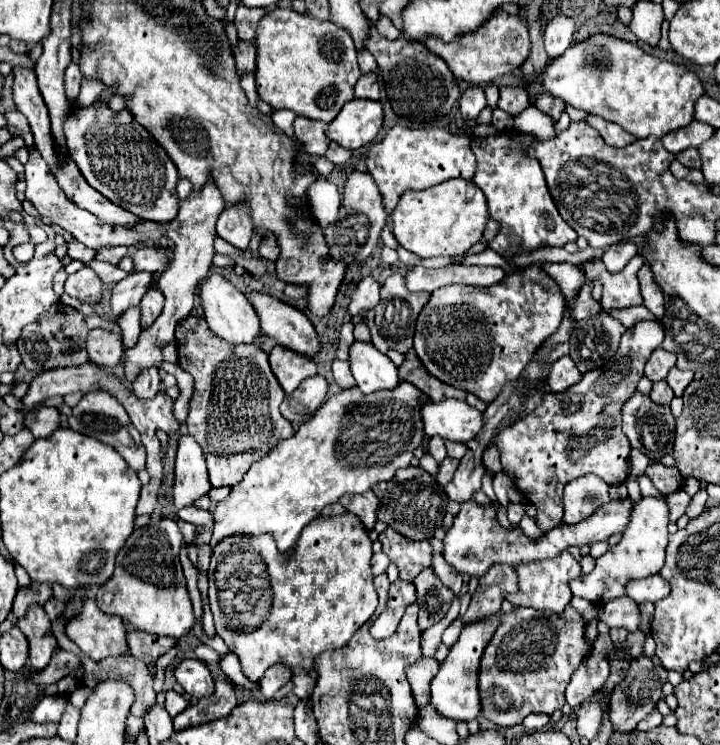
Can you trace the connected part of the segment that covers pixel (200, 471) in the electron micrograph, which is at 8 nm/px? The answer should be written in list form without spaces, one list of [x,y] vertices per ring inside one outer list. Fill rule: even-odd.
[[[179,435],[175,455],[175,485],[173,485],[173,503],[177,509],[193,505],[195,499],[207,495],[211,489],[205,457],[201,447],[191,435]]]

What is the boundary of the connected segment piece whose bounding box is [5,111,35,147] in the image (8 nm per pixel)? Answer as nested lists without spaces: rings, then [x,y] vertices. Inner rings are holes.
[[[9,111],[5,113],[7,117],[7,129],[13,137],[21,137],[25,141],[25,147],[33,147],[33,133],[31,133],[31,127],[25,119],[25,115],[21,115],[21,111]]]

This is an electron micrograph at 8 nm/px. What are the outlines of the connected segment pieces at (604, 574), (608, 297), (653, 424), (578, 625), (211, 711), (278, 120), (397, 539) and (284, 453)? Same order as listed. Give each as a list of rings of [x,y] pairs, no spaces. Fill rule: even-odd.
[[[643,497],[639,503],[635,503],[621,541],[609,547],[609,551],[597,559],[595,569],[589,575],[581,575],[569,583],[571,593],[589,601],[605,603],[623,597],[627,581],[659,573],[665,563],[667,525],[669,525],[667,517],[669,517],[669,507],[665,507],[665,497]]]
[[[635,255],[629,265],[619,271],[617,275],[611,275],[609,271],[605,271],[605,265],[601,259],[589,261],[585,265],[585,273],[589,281],[599,279],[603,283],[603,297],[601,297],[601,307],[605,311],[609,309],[627,309],[633,305],[641,305],[643,297],[639,291],[639,283],[637,283],[637,271],[643,265],[643,257]]]
[[[635,393],[623,407],[623,433],[633,449],[639,449],[649,459],[659,461],[663,455],[673,453],[675,441],[675,419],[667,405],[655,405],[647,395]]]
[[[529,607],[505,613],[497,635],[493,635],[481,659],[479,687],[483,717],[501,727],[513,727],[531,713],[553,715],[553,711],[561,709],[565,705],[565,687],[573,671],[591,651],[583,635],[585,623],[573,607],[567,607],[561,615],[533,611]]]
[[[217,677],[215,679],[215,693],[209,699],[201,699],[197,705],[187,707],[173,719],[173,729],[185,729],[191,725],[201,725],[209,723],[217,717],[229,715],[231,709],[237,705],[237,695],[235,695],[235,685],[227,677]]]
[[[275,109],[275,111],[271,113],[271,117],[273,117],[273,123],[275,123],[281,131],[285,131],[289,137],[293,137],[293,119],[297,117],[293,111]]]
[[[391,527],[379,533],[379,541],[383,543],[383,553],[399,567],[399,577],[405,581],[413,581],[415,575],[431,565],[431,543],[427,539],[413,541]]]
[[[405,381],[399,383],[399,387],[395,387],[395,389],[391,389],[391,391],[375,391],[375,393],[371,393],[371,395],[363,395],[363,393],[359,391],[359,387],[351,387],[351,389],[345,389],[345,391],[337,393],[337,395],[333,395],[331,399],[327,399],[327,401],[315,411],[315,415],[313,415],[305,425],[299,427],[299,431],[297,431],[293,437],[283,439],[265,459],[253,463],[251,469],[249,469],[249,471],[245,473],[245,477],[241,479],[241,483],[235,485],[235,487],[231,487],[229,497],[223,499],[215,509],[211,509],[213,521],[215,521],[213,533],[211,533],[211,543],[209,543],[211,549],[213,549],[221,539],[231,537],[231,535],[265,535],[265,533],[269,533],[269,535],[275,539],[279,553],[291,551],[291,549],[297,545],[297,539],[299,539],[303,527],[305,527],[307,523],[311,523],[315,517],[319,517],[319,513],[321,513],[321,509],[323,509],[325,505],[337,503],[345,493],[365,493],[365,491],[369,491],[373,485],[377,485],[377,483],[381,483],[381,481],[393,479],[393,475],[395,475],[397,469],[409,467],[409,463],[411,463],[411,459],[413,459],[413,451],[415,451],[415,449],[421,445],[421,441],[423,441],[423,423],[421,423],[421,415],[419,415],[419,399],[427,399],[427,397],[421,395],[421,391],[417,391],[417,387],[413,387],[411,383],[405,383]]]

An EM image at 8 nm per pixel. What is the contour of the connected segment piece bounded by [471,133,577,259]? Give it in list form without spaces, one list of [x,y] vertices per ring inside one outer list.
[[[489,135],[475,137],[471,149],[477,157],[473,183],[485,193],[489,217],[499,223],[499,233],[489,247],[501,257],[511,259],[517,253],[529,253],[539,247],[563,247],[577,239],[577,233],[561,219],[555,201],[547,189],[543,169],[535,157],[527,155],[533,135]]]

